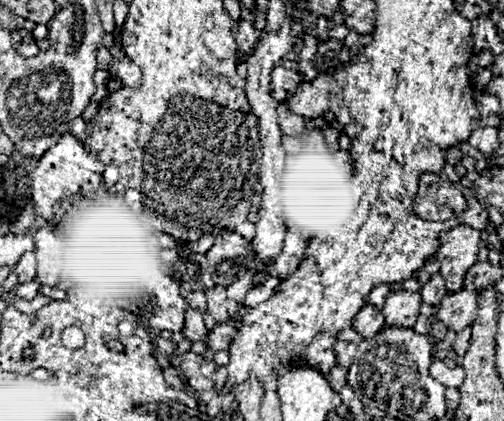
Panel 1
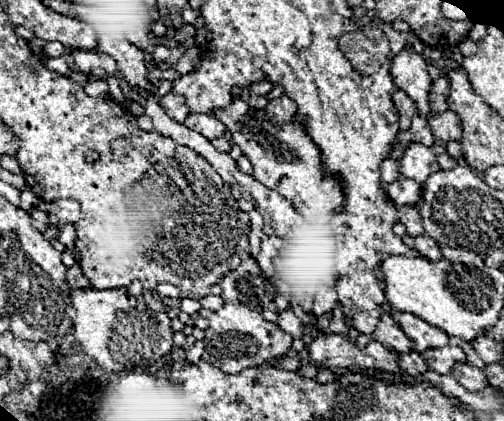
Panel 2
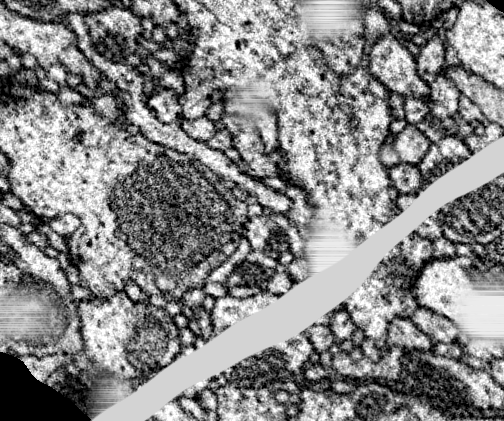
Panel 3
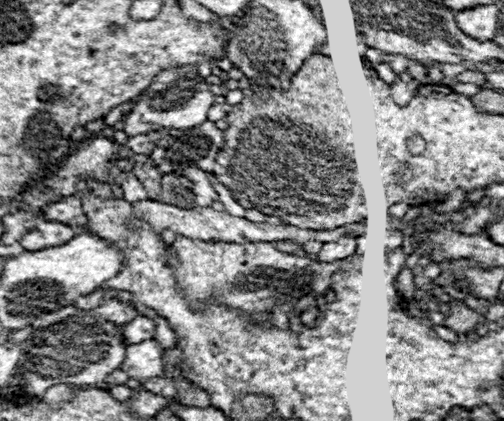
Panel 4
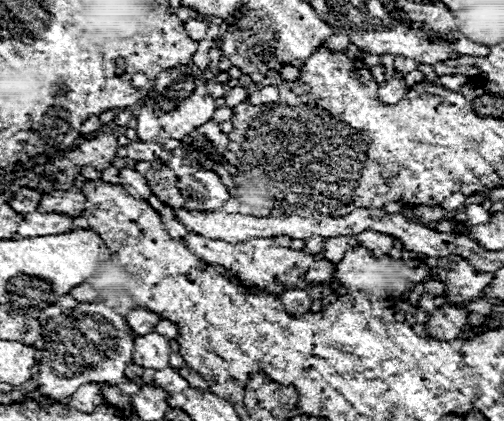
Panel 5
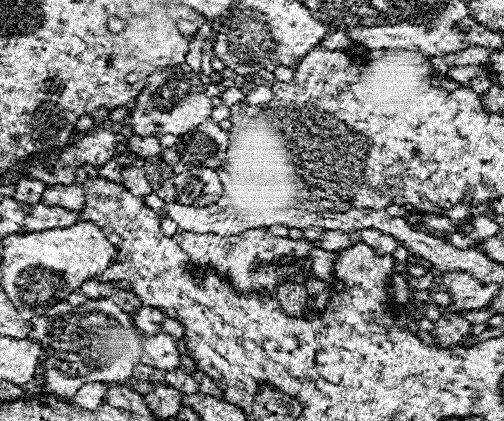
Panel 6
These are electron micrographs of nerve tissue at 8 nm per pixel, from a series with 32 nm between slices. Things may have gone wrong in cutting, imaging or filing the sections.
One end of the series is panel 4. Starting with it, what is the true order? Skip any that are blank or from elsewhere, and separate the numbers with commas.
4, 2, 6, 5, 1, 3

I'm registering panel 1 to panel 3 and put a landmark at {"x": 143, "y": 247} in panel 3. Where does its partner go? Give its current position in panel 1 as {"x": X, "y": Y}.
{"x": 150, "y": 161}

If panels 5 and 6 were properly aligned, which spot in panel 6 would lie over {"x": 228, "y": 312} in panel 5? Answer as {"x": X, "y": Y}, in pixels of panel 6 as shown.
{"x": 226, "y": 309}

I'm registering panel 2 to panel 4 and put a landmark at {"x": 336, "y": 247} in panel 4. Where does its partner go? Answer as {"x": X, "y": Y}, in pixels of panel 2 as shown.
{"x": 202, "y": 129}

